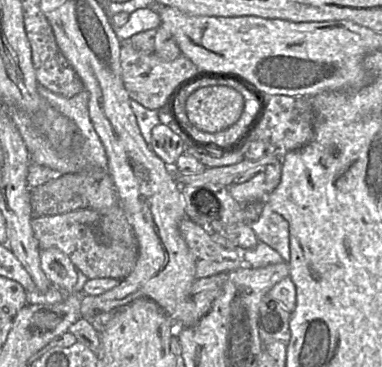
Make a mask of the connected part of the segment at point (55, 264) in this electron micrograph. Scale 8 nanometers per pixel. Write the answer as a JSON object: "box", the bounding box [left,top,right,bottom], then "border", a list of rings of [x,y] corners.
{"box":[40,247,77,292],"border":[[[55,247],[40,249],[40,266],[53,287],[69,292],[74,290],[77,269],[62,251]]]}

